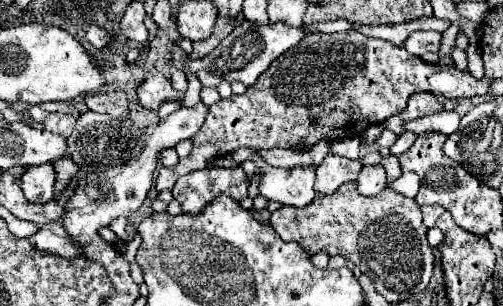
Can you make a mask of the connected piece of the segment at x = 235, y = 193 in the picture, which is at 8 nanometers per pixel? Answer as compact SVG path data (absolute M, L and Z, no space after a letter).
M241 166L237 168L205 168L185 174L173 186L173 196L181 204L183 214L199 214L219 194L227 194L241 202L247 198L249 176Z

